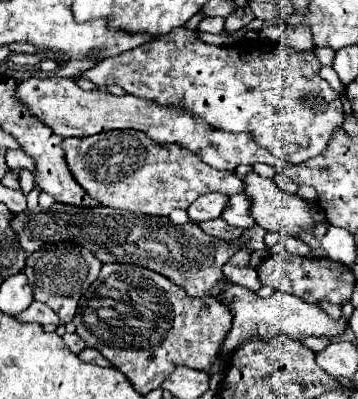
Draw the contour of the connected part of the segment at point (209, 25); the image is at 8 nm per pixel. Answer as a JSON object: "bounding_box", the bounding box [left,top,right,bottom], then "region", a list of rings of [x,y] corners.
{"bounding_box":[199,18,225,34],"region":[[[205,18],[199,24],[199,30],[201,32],[209,32],[209,34],[221,34],[223,26],[225,26],[225,18]]]}

